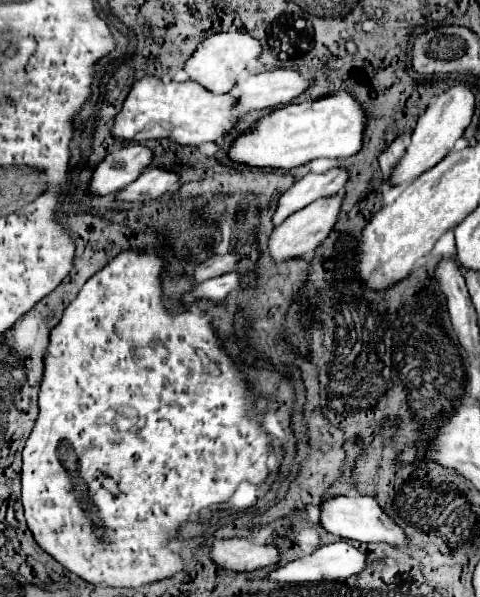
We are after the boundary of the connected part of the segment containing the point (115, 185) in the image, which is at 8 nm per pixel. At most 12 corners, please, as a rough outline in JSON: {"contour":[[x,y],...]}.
{"contour":[[131,143],[107,155],[89,193],[107,195],[133,183],[153,149]]}

